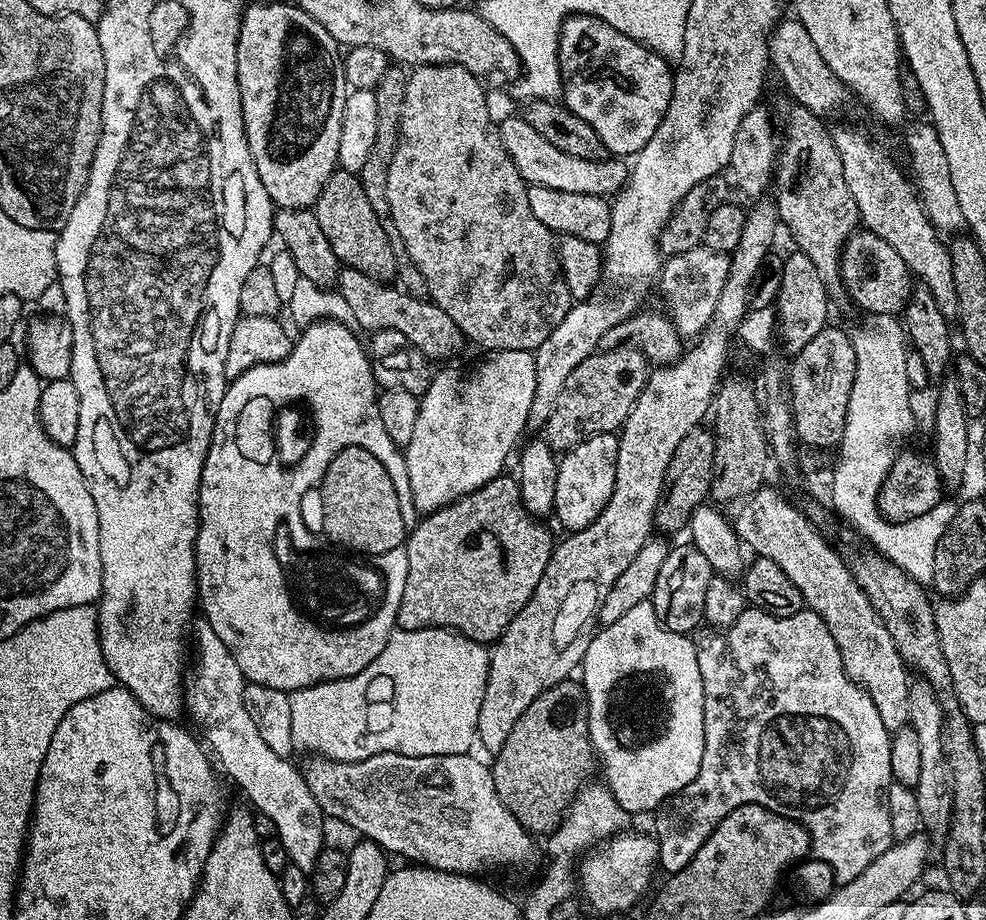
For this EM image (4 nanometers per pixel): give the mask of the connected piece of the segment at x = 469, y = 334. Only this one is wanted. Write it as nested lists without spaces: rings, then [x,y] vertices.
[[[422,64],[411,69],[408,85],[406,86],[406,102],[402,102],[402,122],[400,123],[400,137],[396,143],[394,154],[388,163],[386,174],[386,202],[388,203],[388,216],[391,227],[396,227],[395,235],[399,243],[406,246],[408,258],[418,266],[422,278],[426,278],[428,296],[433,304],[437,304],[458,326],[458,330],[464,335],[465,341],[477,344],[489,353],[522,350],[532,352],[566,318],[566,314],[574,303],[572,291],[566,286],[563,274],[560,273],[560,260],[556,256],[557,237],[538,218],[534,218],[534,210],[530,210],[530,198],[528,197],[529,185],[525,184],[522,174],[518,174],[518,168],[508,154],[506,146],[502,146],[500,129],[497,121],[492,121],[492,112],[488,109],[488,96],[484,93],[481,77],[475,76],[470,70],[466,70],[457,64]]]

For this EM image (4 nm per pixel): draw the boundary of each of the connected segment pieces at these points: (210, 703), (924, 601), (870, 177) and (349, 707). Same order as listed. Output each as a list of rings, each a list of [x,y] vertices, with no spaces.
[[[200,622],[194,628],[194,656],[196,665],[191,665],[184,681],[184,707],[187,715],[192,715],[194,723],[200,727],[199,735],[218,761],[219,767],[230,779],[236,780],[257,813],[266,815],[277,827],[276,839],[286,846],[289,861],[302,871],[311,873],[321,848],[325,847],[323,810],[314,802],[310,786],[302,778],[299,767],[291,759],[274,754],[270,746],[258,734],[254,718],[244,705],[245,679],[234,654],[226,650],[226,642],[214,634],[208,623]]]
[[[871,555],[851,561],[850,567],[858,586],[862,586],[866,598],[870,598],[874,610],[884,619],[886,630],[890,630],[890,638],[894,638],[894,646],[905,665],[938,694],[947,693],[952,686],[950,666],[946,666],[946,654],[942,654],[934,604],[933,601],[928,601],[928,596],[924,593],[925,585],[905,576],[883,556]]]
[[[848,124],[833,127],[831,133],[834,146],[838,148],[838,158],[842,158],[842,174],[846,174],[846,186],[850,186],[854,202],[858,202],[861,225],[867,231],[878,234],[882,242],[890,242],[890,246],[898,250],[908,271],[918,278],[923,287],[930,290],[932,300],[938,302],[941,316],[955,317],[958,310],[958,290],[954,290],[948,244],[939,240],[941,237],[938,230],[928,220],[909,177],[902,168],[900,173],[899,166],[874,141],[868,140],[866,133],[859,132]]]
[[[396,628],[382,654],[378,654],[366,670],[350,678],[327,680],[288,693],[290,730],[301,749],[309,748],[309,753],[342,762],[358,762],[379,752],[397,752],[407,756],[465,754],[474,744],[478,710],[486,690],[489,655],[485,645],[451,628]]]

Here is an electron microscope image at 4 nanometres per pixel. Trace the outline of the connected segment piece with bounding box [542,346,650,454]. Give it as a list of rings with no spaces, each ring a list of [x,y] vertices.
[[[635,346],[597,350],[590,358],[578,362],[570,378],[566,378],[566,386],[562,386],[562,394],[558,394],[558,402],[554,402],[554,410],[543,426],[542,438],[563,454],[586,438],[623,428],[624,420],[644,389],[649,371],[647,357]]]

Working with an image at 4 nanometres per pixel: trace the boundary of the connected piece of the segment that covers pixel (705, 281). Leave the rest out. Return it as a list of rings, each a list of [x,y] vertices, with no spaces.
[[[704,245],[665,259],[661,265],[658,281],[660,280],[660,290],[669,309],[666,309],[667,315],[682,337],[697,337],[709,324],[728,274],[729,255],[723,252],[711,252]]]

